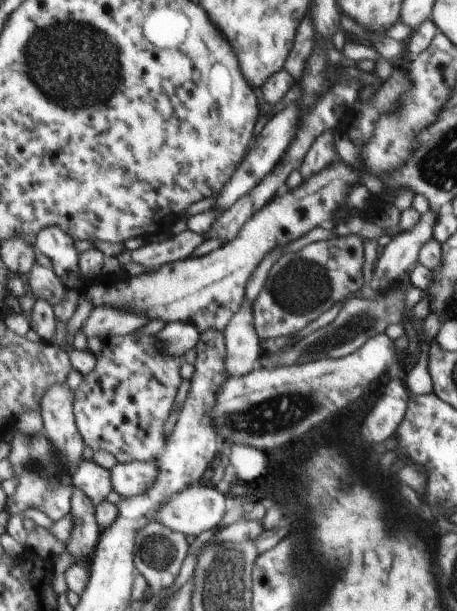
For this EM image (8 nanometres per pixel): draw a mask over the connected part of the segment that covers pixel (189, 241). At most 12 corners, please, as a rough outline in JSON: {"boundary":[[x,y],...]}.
{"boundary":[[187,229],[169,241],[117,257],[159,269],[191,257],[206,239]]}

